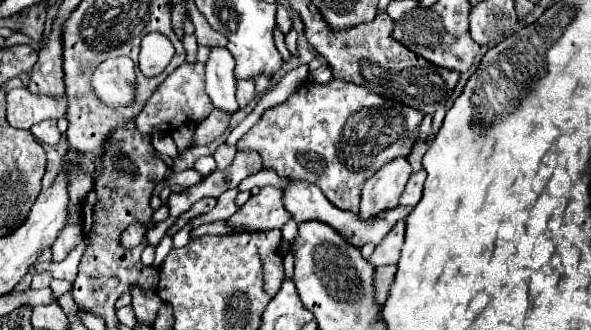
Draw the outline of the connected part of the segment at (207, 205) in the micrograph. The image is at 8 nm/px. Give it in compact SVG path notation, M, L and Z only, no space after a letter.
M205 197L196 202L192 207L184 212L176 221L176 223L168 229L166 235L173 236L176 234L187 222L194 217L206 214L215 207L216 199L213 197Z

